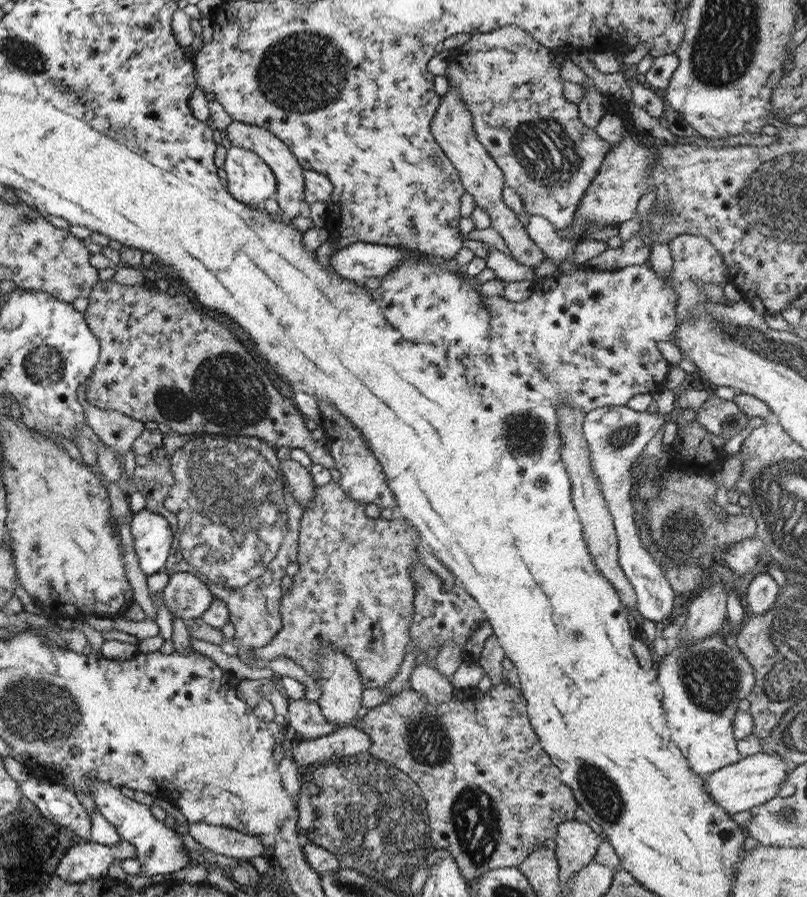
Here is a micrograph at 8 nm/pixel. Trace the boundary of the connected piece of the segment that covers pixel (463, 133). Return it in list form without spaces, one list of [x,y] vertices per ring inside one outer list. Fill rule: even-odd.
[[[449,84],[448,90],[441,96],[439,106],[437,106],[437,110],[435,111],[435,116],[433,116],[431,120],[430,132],[437,147],[439,147],[443,155],[450,160],[454,170],[457,172],[457,176],[464,191],[467,192],[469,196],[472,196],[475,204],[480,206],[488,214],[490,227],[499,233],[503,243],[511,253],[510,256],[515,259],[519,265],[529,266],[531,268],[534,268],[537,264],[541,264],[541,262],[545,262],[545,260],[553,263],[553,260],[547,258],[547,256],[541,253],[539,248],[535,246],[535,243],[526,233],[526,228],[517,220],[516,214],[501,200],[501,191],[504,186],[501,170],[496,166],[494,160],[487,155],[484,147],[475,140],[475,134],[473,134],[473,130],[471,130],[471,116],[469,116],[469,111],[463,106],[461,97],[458,95],[458,90],[449,89]]]

